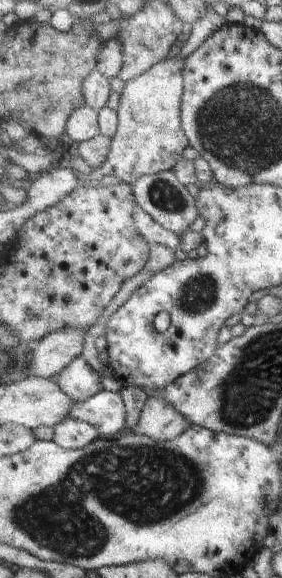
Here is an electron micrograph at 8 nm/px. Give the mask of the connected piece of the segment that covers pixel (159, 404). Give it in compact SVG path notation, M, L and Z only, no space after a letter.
M150 396L138 415L137 429L132 432L150 436L159 442L169 442L180 437L191 423L162 396Z

